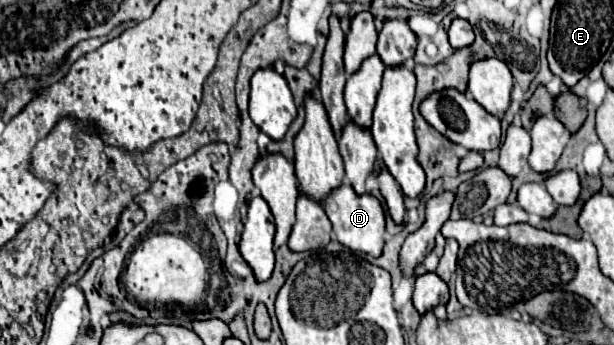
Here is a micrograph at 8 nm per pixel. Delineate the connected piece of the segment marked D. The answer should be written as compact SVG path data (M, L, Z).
M340 184L338 188L330 190L330 194L324 198L322 208L330 218L340 244L344 244L352 252L368 252L372 256L380 256L386 236L386 214L382 202L376 196L372 196L370 192L356 194L350 184Z

